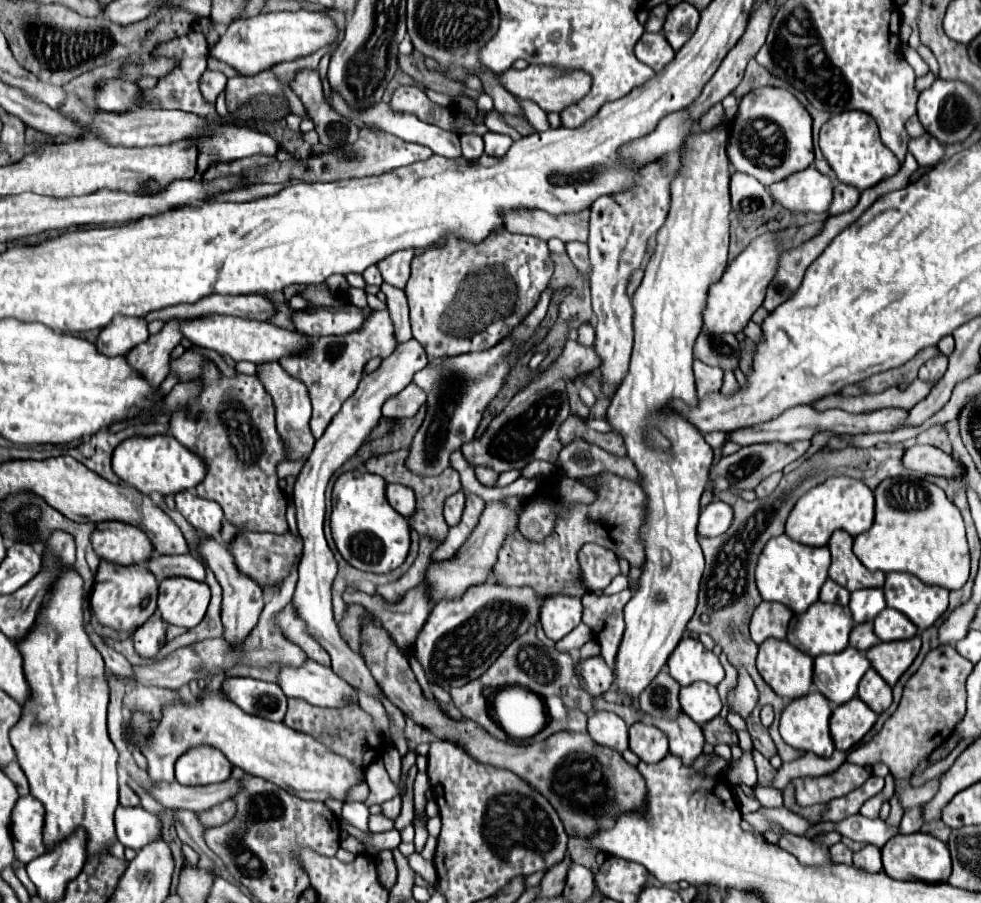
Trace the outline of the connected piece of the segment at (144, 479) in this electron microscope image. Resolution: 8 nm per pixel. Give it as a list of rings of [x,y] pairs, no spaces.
[[[158,434],[158,436],[150,436],[150,438],[146,438],[146,436],[128,438],[126,442],[122,442],[122,446],[118,446],[118,450],[114,450],[112,468],[120,480],[134,486],[142,494],[160,492],[162,496],[196,488],[208,470],[204,458],[200,458],[192,450],[186,450],[170,434]]]

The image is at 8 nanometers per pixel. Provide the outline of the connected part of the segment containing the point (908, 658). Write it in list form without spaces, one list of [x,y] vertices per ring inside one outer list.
[[[920,634],[910,640],[894,640],[894,642],[880,642],[866,652],[872,668],[890,684],[894,686],[898,678],[908,670],[920,650]]]

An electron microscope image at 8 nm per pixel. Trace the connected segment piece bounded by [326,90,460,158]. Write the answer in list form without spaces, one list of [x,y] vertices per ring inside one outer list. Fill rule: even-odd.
[[[332,90],[330,92],[330,98],[326,98],[326,102],[330,104],[330,108],[334,108],[340,116],[346,116],[346,118],[352,118],[352,120],[360,120],[362,124],[374,124],[376,128],[384,130],[384,132],[390,132],[406,142],[416,142],[416,144],[422,144],[422,146],[428,146],[434,154],[440,154],[440,156],[446,156],[446,158],[458,158],[460,156],[460,138],[458,134],[450,132],[450,130],[442,130],[434,124],[428,124],[428,122],[422,122],[418,116],[414,114],[404,114],[404,112],[396,112],[390,108],[390,104],[386,102],[378,102],[366,110],[354,110],[350,104],[344,102],[344,98]]]

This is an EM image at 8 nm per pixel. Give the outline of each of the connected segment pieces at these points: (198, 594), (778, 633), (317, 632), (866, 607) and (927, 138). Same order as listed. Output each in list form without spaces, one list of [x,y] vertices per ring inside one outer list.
[[[166,578],[160,582],[158,612],[164,622],[194,628],[202,622],[210,602],[206,582],[190,578]]]
[[[762,602],[750,620],[750,636],[756,644],[762,644],[766,638],[786,640],[788,622],[792,618],[792,610],[782,606],[780,602]]]
[[[414,338],[405,343],[398,344],[398,348],[394,350],[394,354],[390,354],[386,360],[382,360],[380,368],[374,370],[372,374],[364,376],[361,379],[356,394],[352,394],[340,408],[340,412],[332,418],[330,426],[326,428],[324,436],[320,440],[316,440],[316,446],[308,458],[308,462],[304,464],[304,468],[300,470],[296,484],[294,484],[294,504],[296,504],[296,520],[298,520],[298,532],[304,540],[304,554],[300,560],[300,568],[298,568],[298,586],[292,598],[292,604],[298,612],[298,616],[308,624],[308,632],[322,642],[322,646],[326,648],[326,652],[332,658],[332,670],[344,678],[346,682],[350,682],[350,686],[354,688],[362,688],[374,696],[380,698],[380,688],[376,684],[376,680],[372,678],[370,670],[366,668],[364,660],[360,654],[352,652],[350,646],[342,640],[338,626],[334,622],[334,614],[332,614],[332,582],[336,578],[336,560],[332,550],[328,548],[328,542],[324,538],[324,492],[328,486],[330,476],[352,456],[356,454],[356,450],[362,446],[362,442],[372,434],[372,430],[378,426],[382,414],[380,408],[382,404],[390,398],[396,396],[400,390],[404,390],[410,382],[412,376],[422,370],[428,364],[428,356],[424,347]]]
[[[864,588],[856,590],[850,596],[850,610],[856,624],[874,620],[876,614],[880,614],[886,608],[886,598],[882,594],[882,588]]]
[[[928,132],[918,136],[918,138],[910,138],[908,152],[918,160],[920,166],[934,166],[944,156],[942,144]]]

